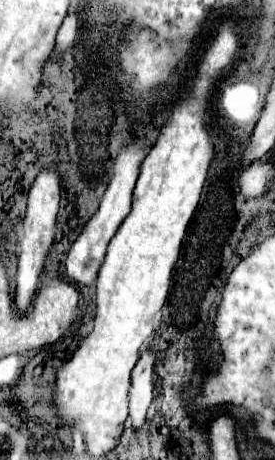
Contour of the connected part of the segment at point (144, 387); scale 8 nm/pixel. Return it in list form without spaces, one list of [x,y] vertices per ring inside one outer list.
[[[146,347],[140,361],[136,363],[132,371],[132,385],[130,385],[130,425],[134,431],[140,431],[146,421],[146,411],[152,403],[152,391],[154,391],[154,351],[152,347]]]

